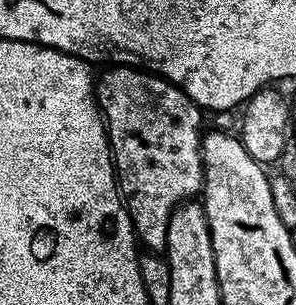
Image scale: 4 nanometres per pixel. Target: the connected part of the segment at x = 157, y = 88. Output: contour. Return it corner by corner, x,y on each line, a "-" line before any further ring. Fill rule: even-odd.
130,66
108,69
98,73
95,99
107,126
119,194
125,198
138,243
162,253
167,246
169,218
180,204
194,201
203,191
204,133
199,127
204,113
178,86
158,74

